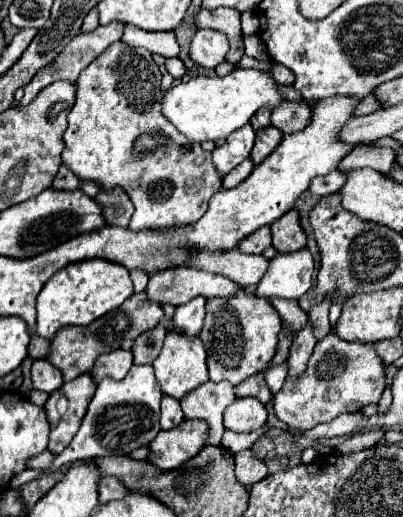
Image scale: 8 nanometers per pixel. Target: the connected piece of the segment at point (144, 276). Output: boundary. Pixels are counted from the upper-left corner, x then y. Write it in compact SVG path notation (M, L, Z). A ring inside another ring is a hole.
M139 269L132 270L130 271L130 277L134 284L135 292L142 292L146 289L149 276L145 271Z

